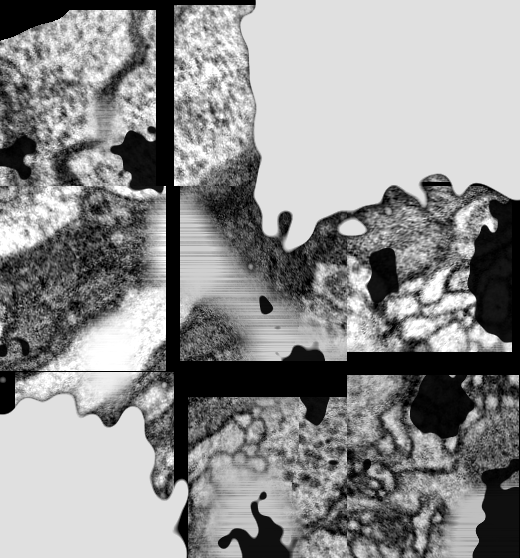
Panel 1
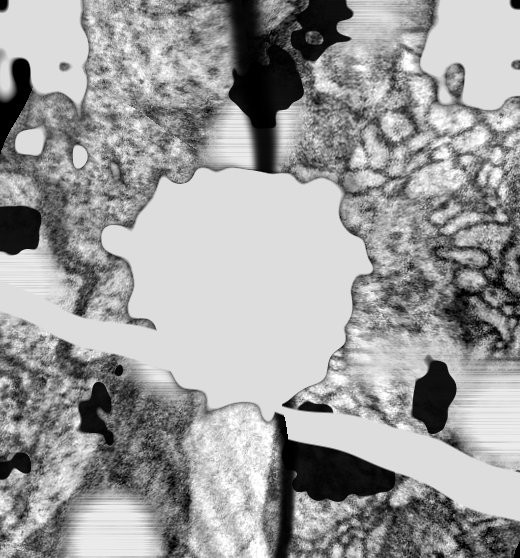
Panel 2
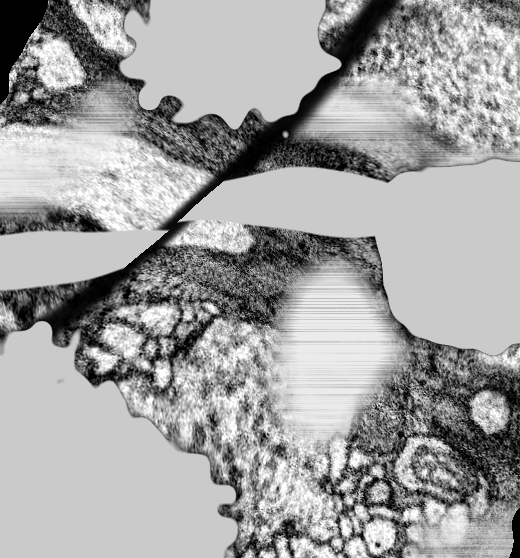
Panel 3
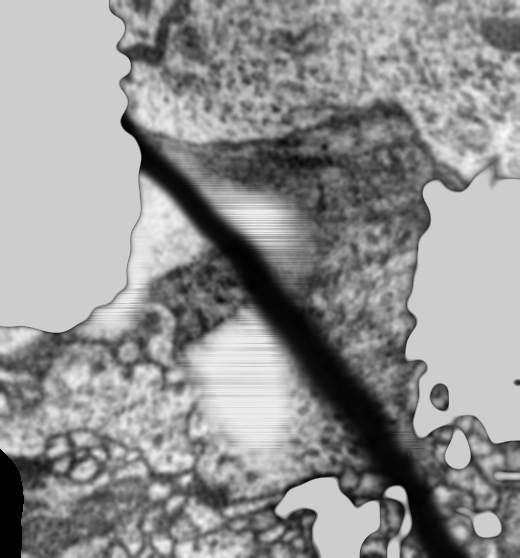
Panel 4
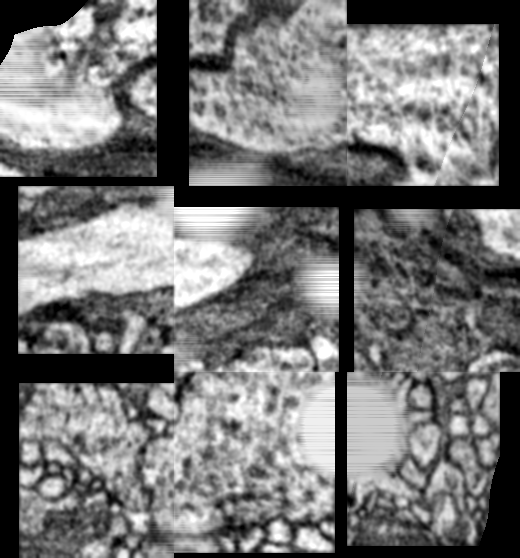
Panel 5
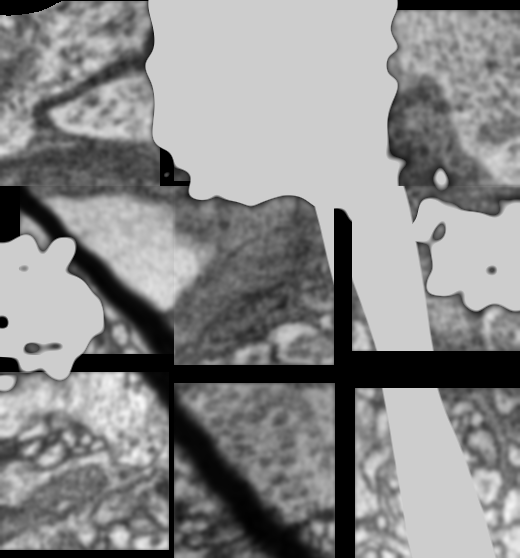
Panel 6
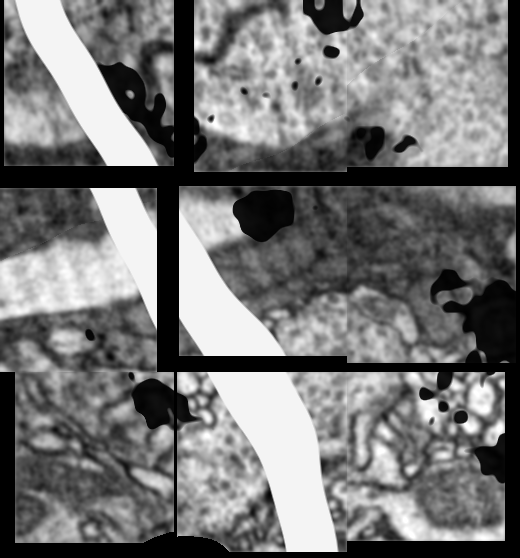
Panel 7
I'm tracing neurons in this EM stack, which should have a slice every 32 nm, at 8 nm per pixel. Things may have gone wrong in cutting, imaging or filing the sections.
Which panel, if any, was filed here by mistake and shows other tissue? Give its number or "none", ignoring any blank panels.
none

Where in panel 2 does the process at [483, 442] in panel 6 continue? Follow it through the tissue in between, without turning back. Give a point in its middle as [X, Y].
[398, 127]

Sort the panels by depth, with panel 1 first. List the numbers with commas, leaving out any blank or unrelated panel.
1, 7, 2, 3, 5, 4, 6

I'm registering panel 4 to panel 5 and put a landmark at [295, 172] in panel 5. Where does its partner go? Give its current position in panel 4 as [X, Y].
[237, 166]

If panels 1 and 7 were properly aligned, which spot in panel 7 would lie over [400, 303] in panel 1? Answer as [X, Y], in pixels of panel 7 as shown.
[420, 357]

